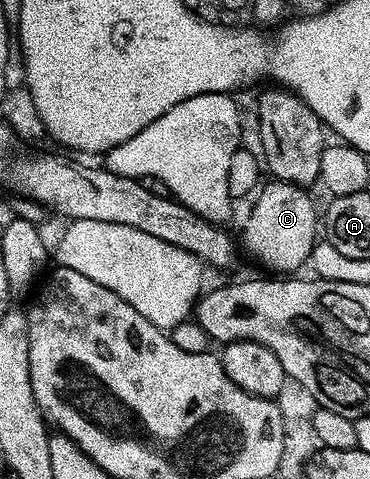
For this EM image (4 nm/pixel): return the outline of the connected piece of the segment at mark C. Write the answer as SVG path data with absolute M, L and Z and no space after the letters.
M265 182L255 196L256 204L244 223L242 247L264 267L277 267L280 273L296 273L304 262L311 260L312 249L318 242L318 211L316 215L316 207L305 188L295 183L271 182Z

